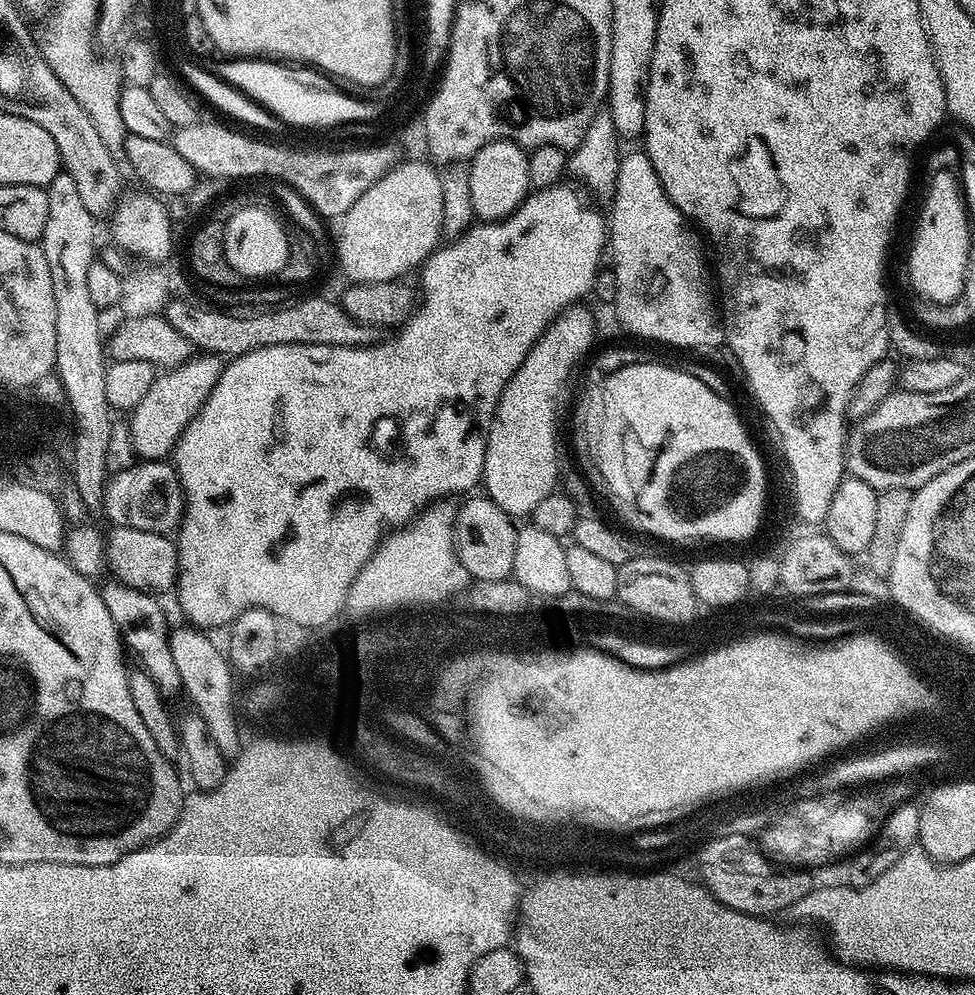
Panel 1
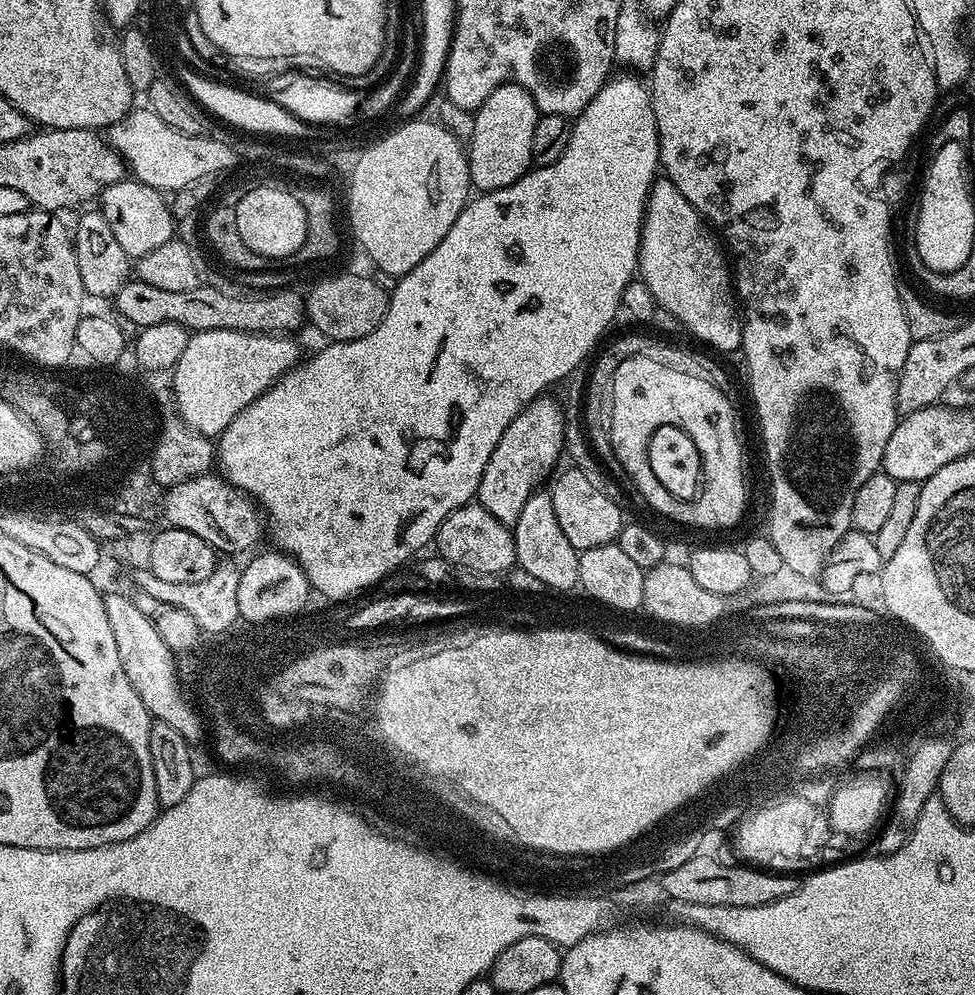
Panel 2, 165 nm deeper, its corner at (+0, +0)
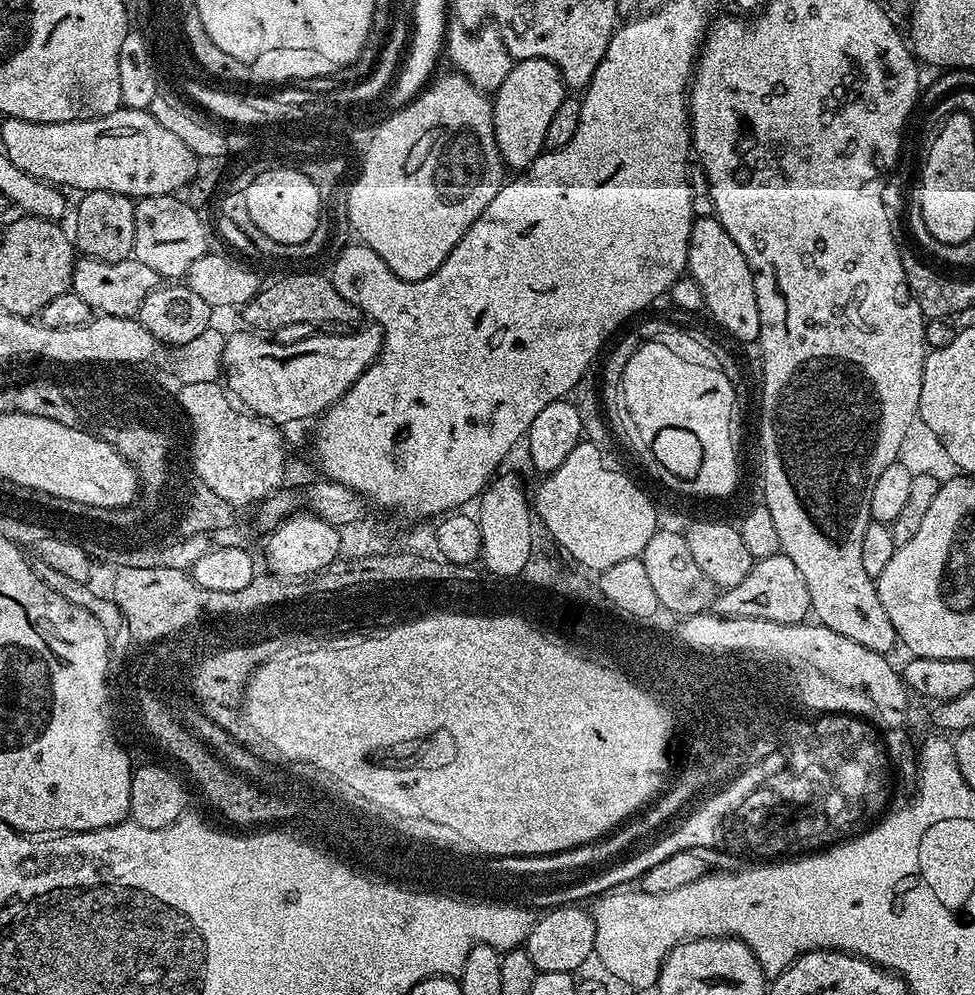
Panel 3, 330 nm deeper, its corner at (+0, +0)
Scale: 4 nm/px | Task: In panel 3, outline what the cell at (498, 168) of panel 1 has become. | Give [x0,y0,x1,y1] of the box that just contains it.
[492,60,566,170]

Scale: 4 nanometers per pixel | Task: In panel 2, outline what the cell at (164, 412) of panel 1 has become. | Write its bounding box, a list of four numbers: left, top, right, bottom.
[171,330,301,438]

